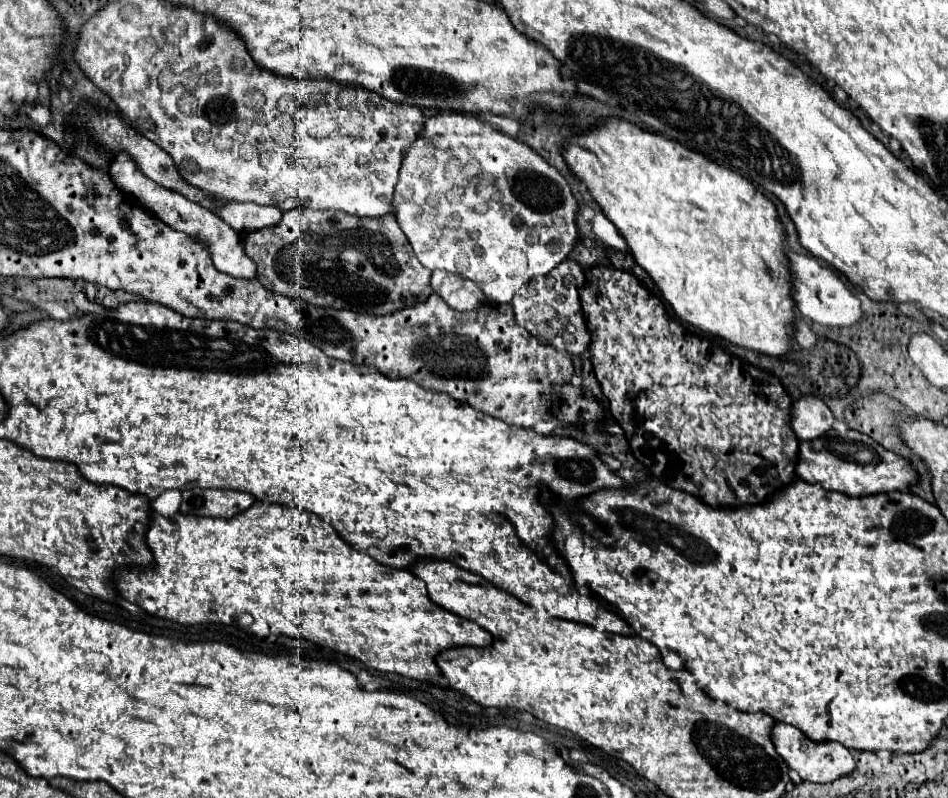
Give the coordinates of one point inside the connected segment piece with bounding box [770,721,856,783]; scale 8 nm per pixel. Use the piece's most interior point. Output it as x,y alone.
818,761

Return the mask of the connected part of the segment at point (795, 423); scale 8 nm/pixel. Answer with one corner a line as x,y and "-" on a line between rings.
804,395
792,403
790,427
800,441
812,441
824,435
836,421
826,403
814,395

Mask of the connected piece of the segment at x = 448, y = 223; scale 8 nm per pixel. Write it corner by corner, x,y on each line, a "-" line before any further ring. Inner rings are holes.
440,113
434,117
428,117
424,121
424,129
418,133
418,137
402,147
402,167
400,167
400,175
398,175
398,183
394,187
394,199
392,199
392,207
396,213
396,221
400,225
400,229
404,231
404,235
408,237
414,255
418,257
418,261
428,267
430,271
436,269
444,269
448,273
456,273
462,275
470,281
474,281
480,291
486,295
486,299
496,301
496,303
510,303
514,293
532,277
538,275
548,275
558,263
562,263
566,259
566,255
570,253
570,249
578,243
578,227
576,227
576,211
578,211
578,203
572,195
572,189
568,185
568,181
552,167
548,165
536,151
532,151
528,145
524,145
522,141
508,137
506,133
492,129
488,123
470,117
466,113

